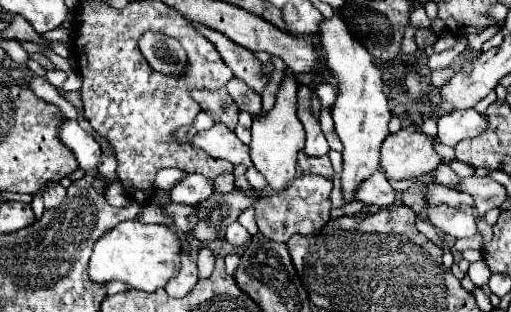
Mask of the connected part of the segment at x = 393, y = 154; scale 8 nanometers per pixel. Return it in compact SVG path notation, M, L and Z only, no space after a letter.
M406 127L384 139L380 151L380 169L388 179L412 179L434 171L440 155L432 147L432 139L418 127Z

